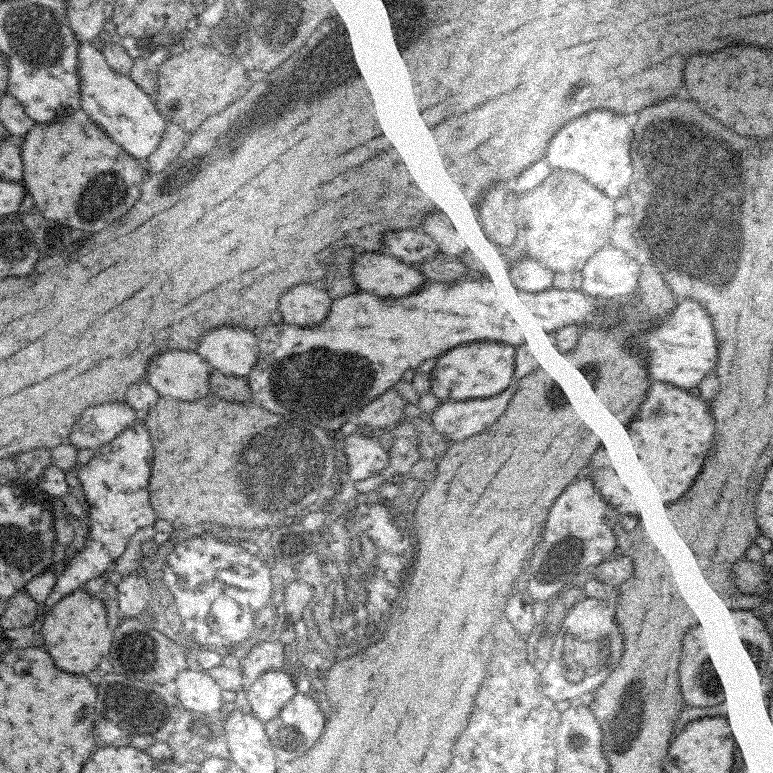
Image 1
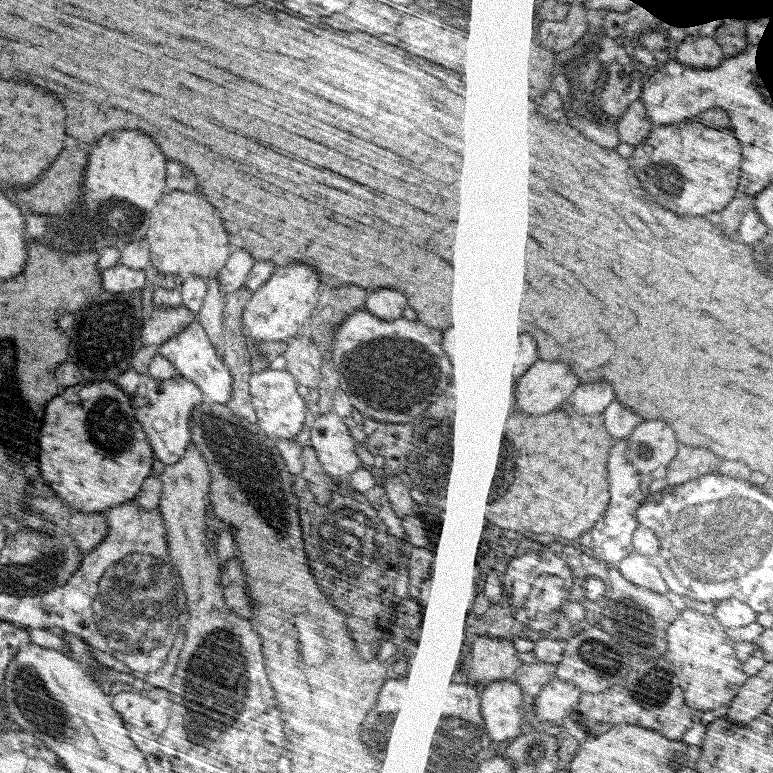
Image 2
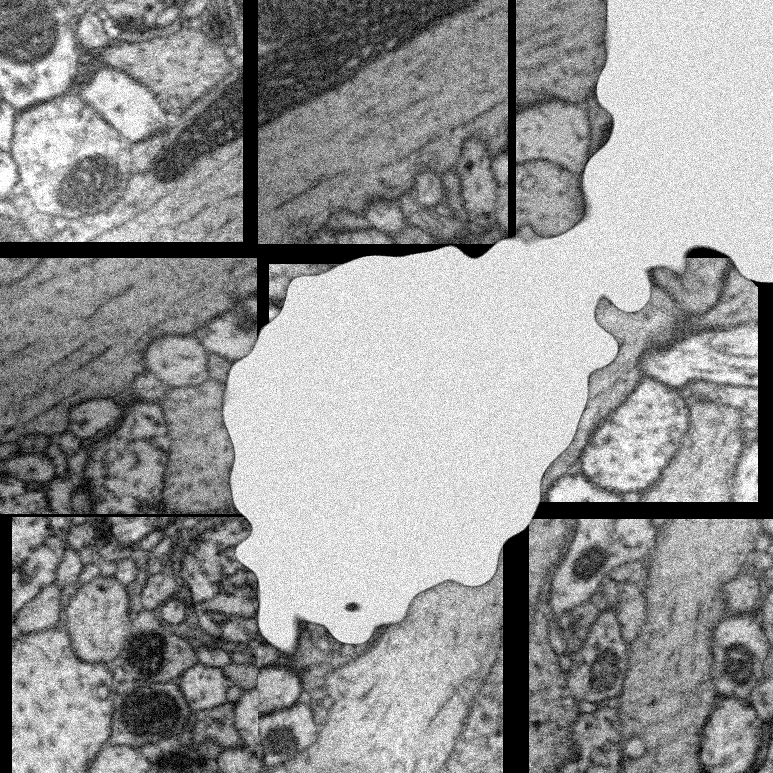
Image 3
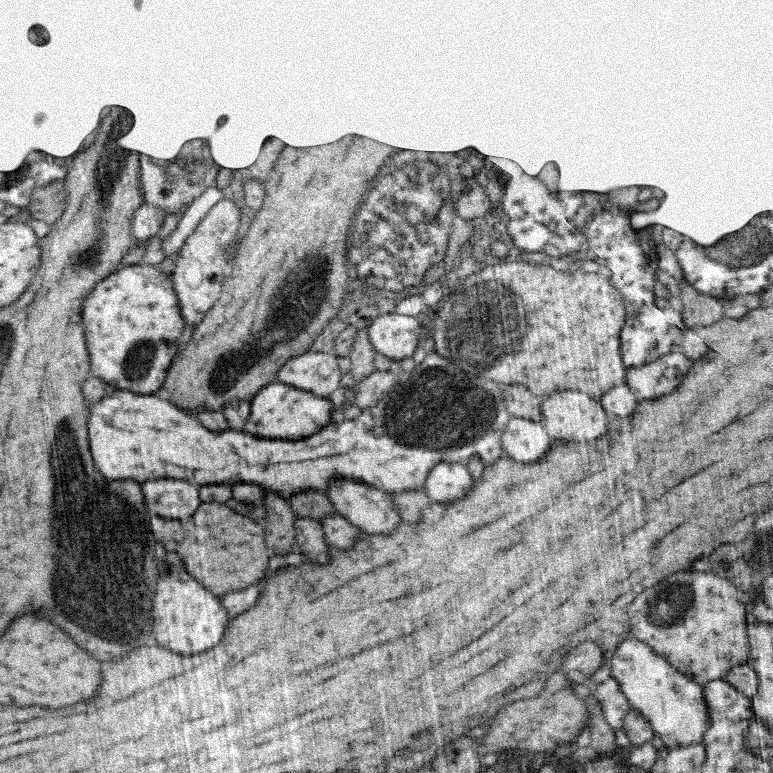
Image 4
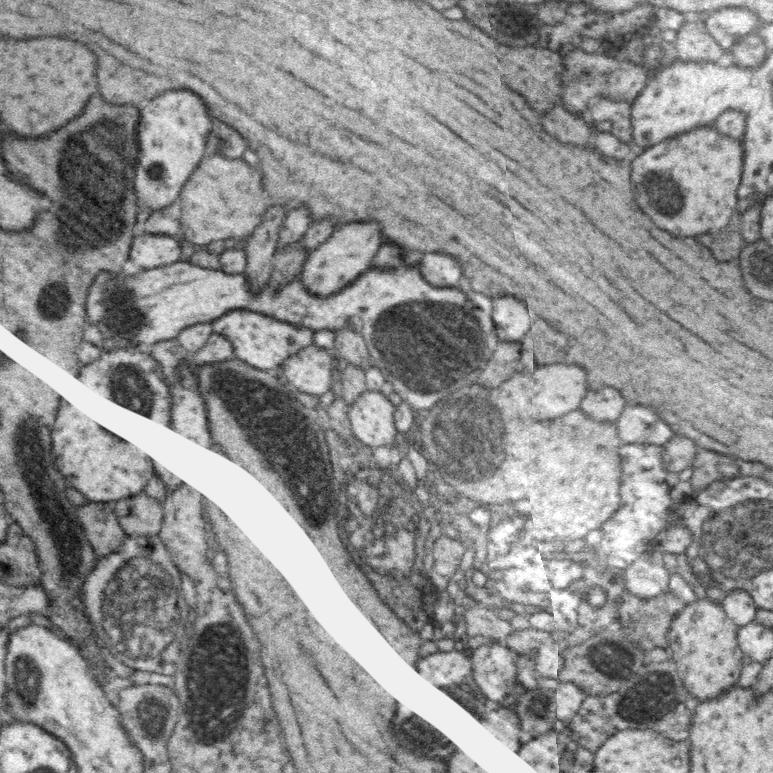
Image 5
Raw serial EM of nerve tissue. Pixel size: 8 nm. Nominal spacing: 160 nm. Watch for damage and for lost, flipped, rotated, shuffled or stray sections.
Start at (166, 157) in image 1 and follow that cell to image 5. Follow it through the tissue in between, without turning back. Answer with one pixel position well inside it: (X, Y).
(571, 129)

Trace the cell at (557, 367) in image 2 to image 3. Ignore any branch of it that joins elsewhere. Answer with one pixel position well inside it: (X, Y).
(179, 362)

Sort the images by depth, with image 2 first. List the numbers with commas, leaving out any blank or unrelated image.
2, 5, 4, 1, 3

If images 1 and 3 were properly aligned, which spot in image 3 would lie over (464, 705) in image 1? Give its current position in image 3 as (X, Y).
(470, 704)

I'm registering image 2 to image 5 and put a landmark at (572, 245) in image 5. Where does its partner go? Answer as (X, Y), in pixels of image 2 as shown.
(585, 239)

